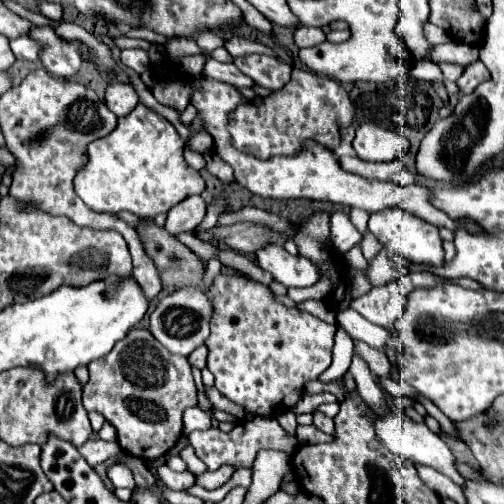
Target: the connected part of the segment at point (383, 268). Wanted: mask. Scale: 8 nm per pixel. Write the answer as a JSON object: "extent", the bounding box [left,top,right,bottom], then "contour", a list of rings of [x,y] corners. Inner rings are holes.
{"extent":[366,252,408,286],"contour":[[[380,252],[376,258],[374,258],[368,266],[368,272],[366,272],[366,278],[372,286],[380,286],[384,282],[392,282],[394,278],[400,278],[404,276],[408,270],[392,260],[386,258],[384,252]]]}

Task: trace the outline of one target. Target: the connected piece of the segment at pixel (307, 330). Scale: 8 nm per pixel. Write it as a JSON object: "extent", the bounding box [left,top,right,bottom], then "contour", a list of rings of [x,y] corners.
{"extent":[206,272,336,418],"contour":[[[220,272],[206,288],[208,300],[212,300],[214,308],[210,316],[212,336],[206,340],[208,346],[206,368],[214,374],[216,388],[228,400],[242,406],[252,416],[278,418],[282,412],[292,410],[304,394],[304,384],[316,380],[330,366],[336,326],[330,326],[320,318],[298,308],[286,308],[282,302],[276,300],[274,292],[268,286],[260,284],[258,280],[242,272],[236,274]]]}

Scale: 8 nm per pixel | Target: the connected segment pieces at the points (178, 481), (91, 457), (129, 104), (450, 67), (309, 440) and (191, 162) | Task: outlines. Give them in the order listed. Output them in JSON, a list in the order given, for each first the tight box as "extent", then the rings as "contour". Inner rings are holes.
[{"extent":[158,464,194,490],"contour":[[[166,464],[158,468],[158,474],[162,478],[162,482],[172,488],[172,490],[182,490],[182,488],[188,488],[194,484],[194,474],[192,472],[172,472]]]},{"extent":[78,438,122,466],"contour":[[[94,438],[94,440],[88,440],[82,448],[78,448],[80,454],[84,456],[84,460],[88,460],[88,464],[96,466],[96,464],[102,464],[104,460],[112,458],[114,454],[118,454],[122,448],[114,442],[106,442],[106,440],[100,440],[100,438]]]},{"extent":[106,82,138,116],"contour":[[[112,82],[106,88],[106,106],[116,114],[116,116],[126,116],[132,112],[132,108],[138,104],[138,96],[132,88],[132,84],[124,82]]]},{"extent":[440,64,462,80],"contour":[[[440,64],[440,68],[442,68],[442,74],[444,74],[444,78],[446,80],[458,80],[460,78],[460,74],[462,74],[462,66],[460,64]]]},{"extent":[296,426,334,444],"contour":[[[298,426],[296,428],[296,436],[300,444],[316,444],[316,442],[330,442],[334,436],[328,436],[320,430],[316,430],[314,426]]]},{"extent":[184,147,206,171],"contour":[[[187,147],[184,148],[184,158],[186,163],[196,171],[200,171],[206,166],[206,161],[203,155],[193,152]]]}]

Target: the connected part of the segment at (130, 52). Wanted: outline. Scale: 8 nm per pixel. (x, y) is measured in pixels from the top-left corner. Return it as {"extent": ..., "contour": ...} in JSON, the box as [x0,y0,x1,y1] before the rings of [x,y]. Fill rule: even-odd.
{"extent":[120,48,150,74],"contour":[[[126,48],[126,50],[122,50],[120,60],[122,60],[126,66],[130,66],[132,70],[136,70],[138,74],[144,72],[144,68],[150,66],[148,54],[146,54],[146,50],[142,50],[142,48]]]}

